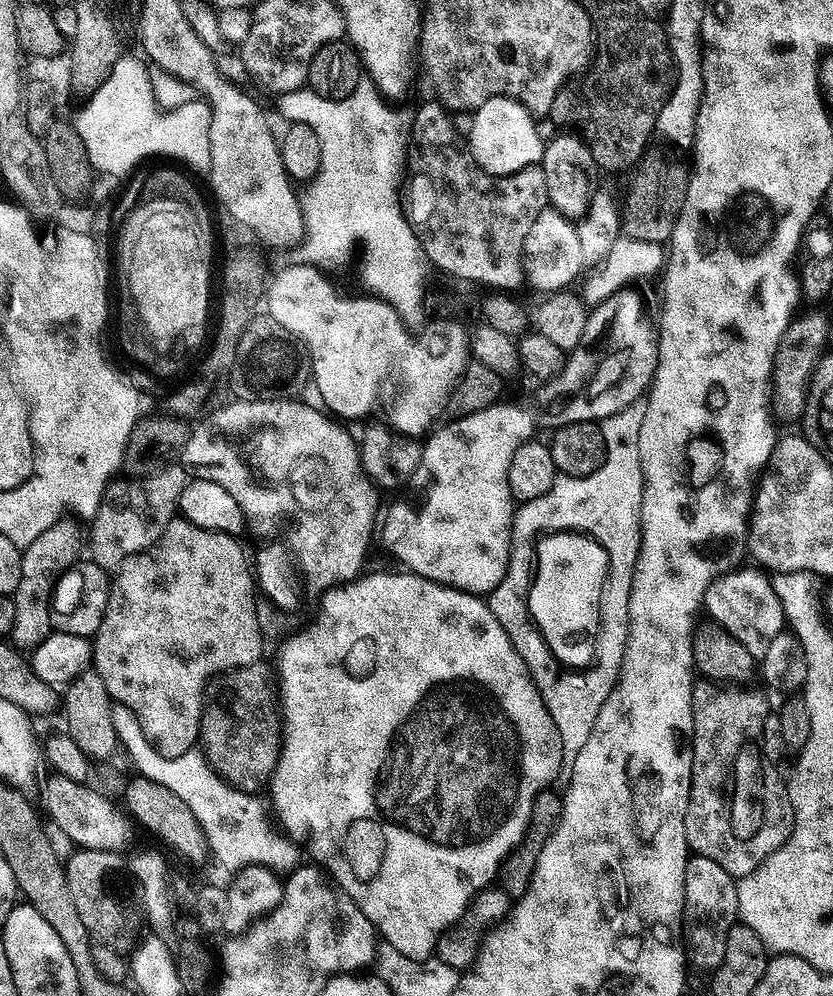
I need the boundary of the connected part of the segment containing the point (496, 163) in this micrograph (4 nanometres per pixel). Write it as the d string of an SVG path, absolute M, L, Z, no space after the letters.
M492 96L473 113L466 144L472 157L492 176L510 176L543 161L544 140L535 126L535 117L518 100Z

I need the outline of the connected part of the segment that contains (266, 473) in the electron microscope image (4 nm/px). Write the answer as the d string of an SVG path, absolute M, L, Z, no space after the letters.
M293 398L281 400L279 404L244 404L220 412L193 436L182 464L193 477L222 486L238 502L246 517L257 516L260 520L281 520L288 524L291 539L296 548L300 548L300 556L304 556L302 580L307 591L309 588L325 594L361 575L360 567L368 556L372 528L377 527L378 490L365 476L357 441L352 441L351 434L343 428L345 425L319 407L311 408L300 402Z

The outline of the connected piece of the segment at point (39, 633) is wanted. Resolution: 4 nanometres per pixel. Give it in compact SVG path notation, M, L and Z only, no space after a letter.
M69 522L55 524L50 530L42 530L30 546L23 549L22 566L24 573L14 593L16 601L16 628L11 634L15 647L20 650L31 650L39 646L54 630L52 627L52 587L64 572L77 563L80 552L80 532Z

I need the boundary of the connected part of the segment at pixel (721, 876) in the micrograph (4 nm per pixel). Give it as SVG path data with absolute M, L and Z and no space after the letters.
M692 854L686 865L684 883L684 923L682 925L682 947L689 965L701 968L705 974L715 972L716 967L726 958L726 938L738 922L737 881L718 862Z

